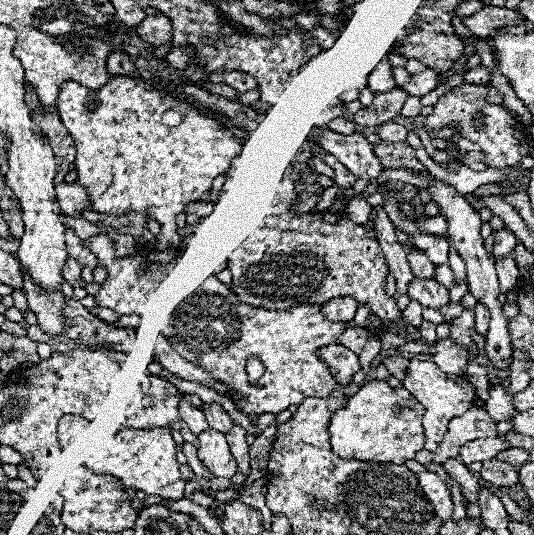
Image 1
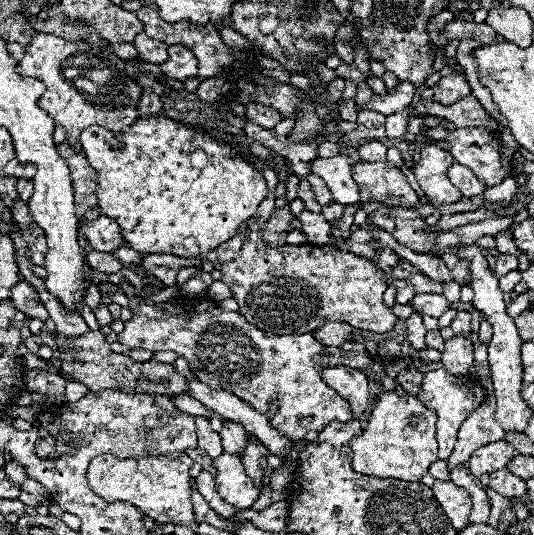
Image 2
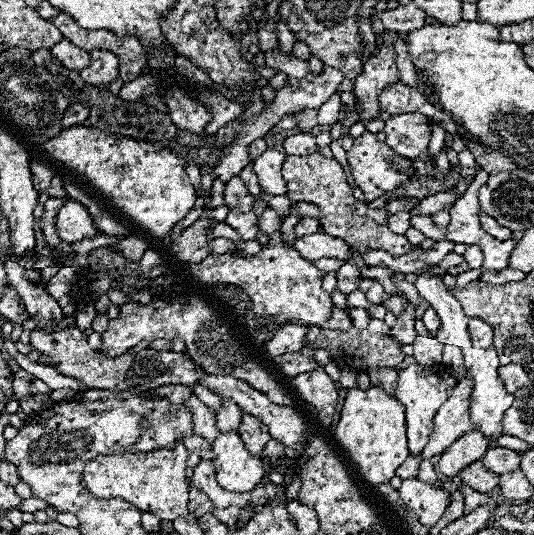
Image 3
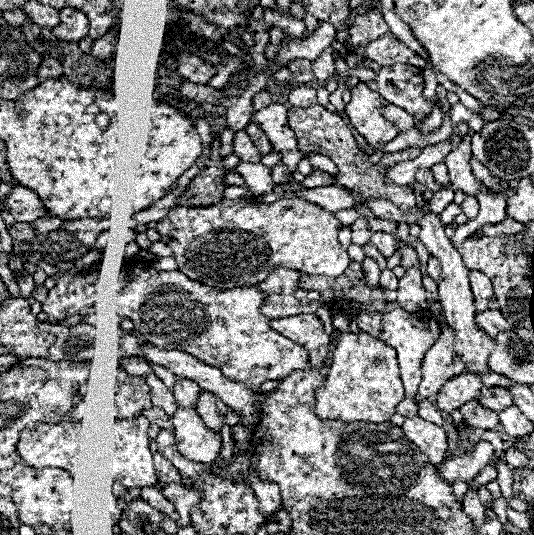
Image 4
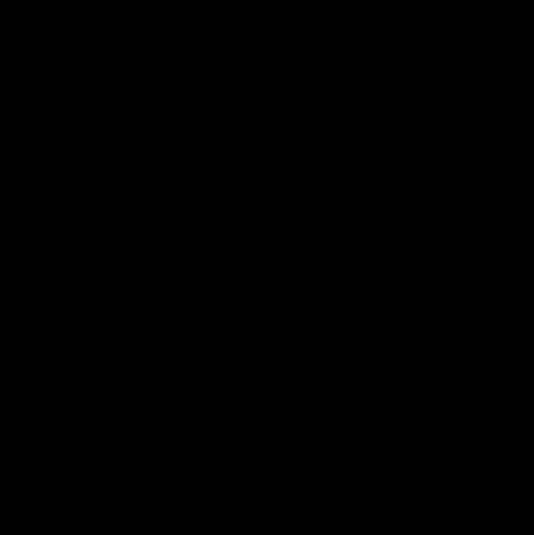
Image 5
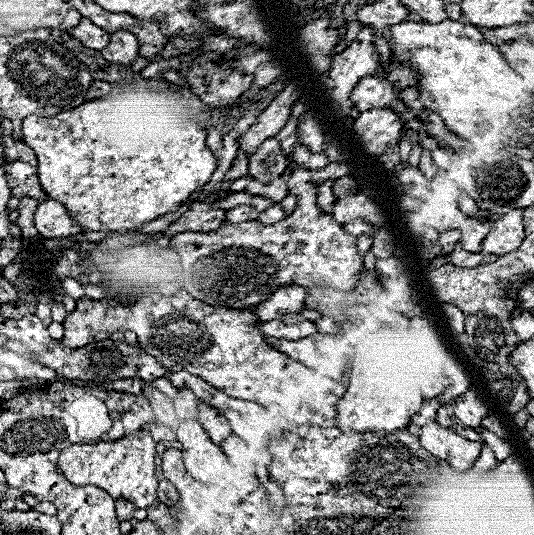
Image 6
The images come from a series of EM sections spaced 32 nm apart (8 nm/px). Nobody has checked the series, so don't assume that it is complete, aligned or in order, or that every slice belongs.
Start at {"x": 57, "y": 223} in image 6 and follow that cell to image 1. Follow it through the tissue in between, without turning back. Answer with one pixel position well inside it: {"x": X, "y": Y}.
{"x": 73, "y": 201}

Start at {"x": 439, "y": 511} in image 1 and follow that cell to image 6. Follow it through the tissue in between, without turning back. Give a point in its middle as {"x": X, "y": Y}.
{"x": 457, "y": 452}

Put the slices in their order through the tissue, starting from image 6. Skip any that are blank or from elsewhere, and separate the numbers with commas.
6, 3, 4, 2, 1

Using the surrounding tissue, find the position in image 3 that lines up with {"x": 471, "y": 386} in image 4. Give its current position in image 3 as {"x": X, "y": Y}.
{"x": 477, "y": 447}

